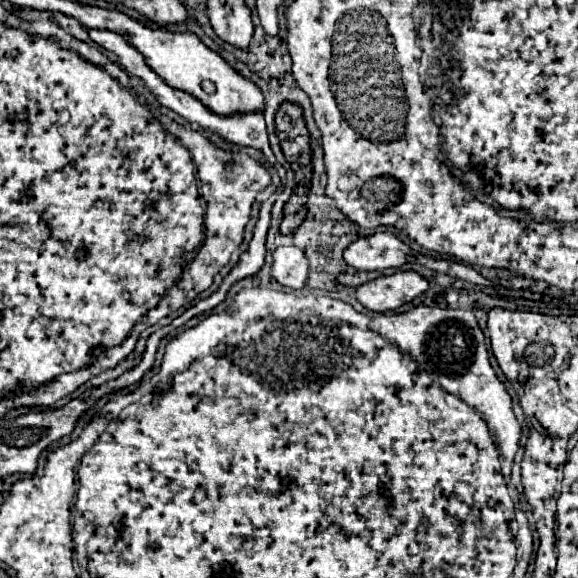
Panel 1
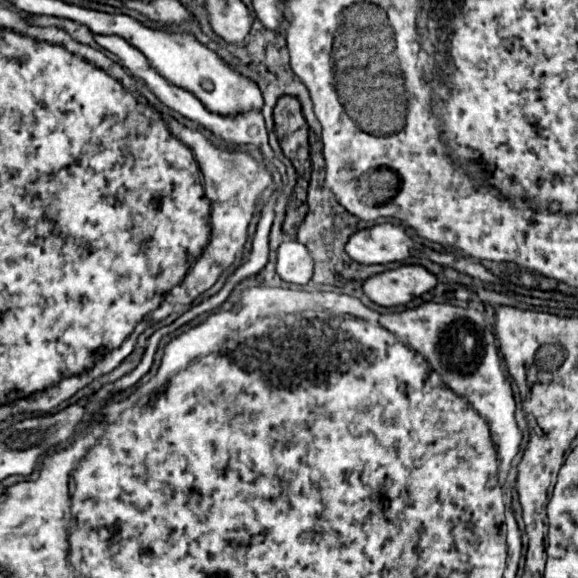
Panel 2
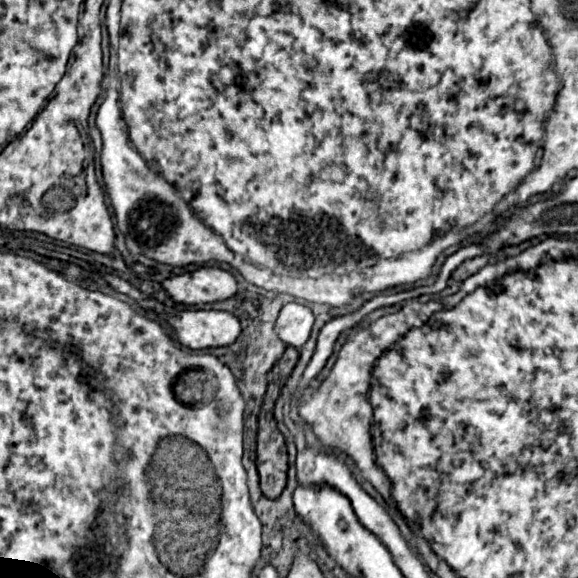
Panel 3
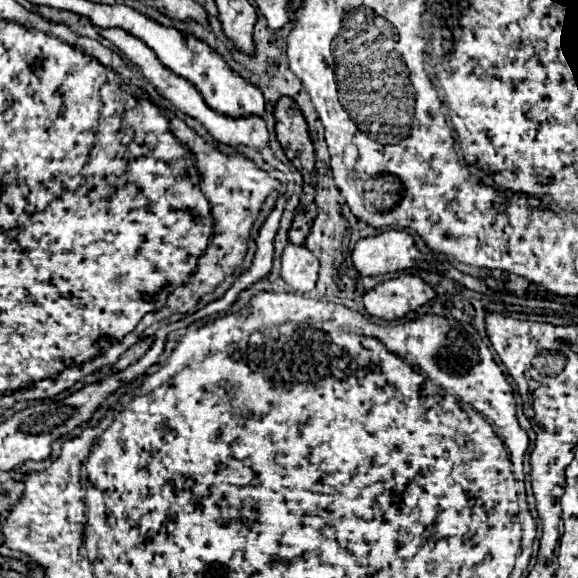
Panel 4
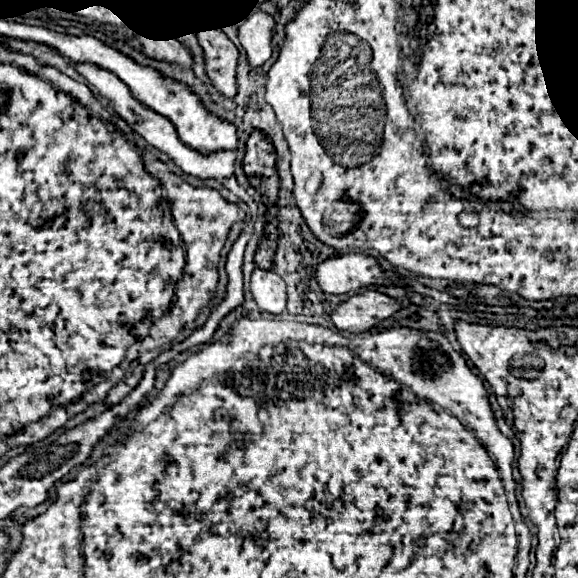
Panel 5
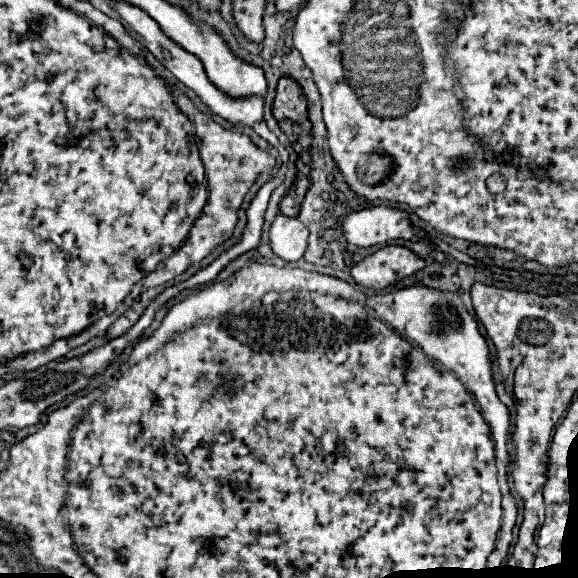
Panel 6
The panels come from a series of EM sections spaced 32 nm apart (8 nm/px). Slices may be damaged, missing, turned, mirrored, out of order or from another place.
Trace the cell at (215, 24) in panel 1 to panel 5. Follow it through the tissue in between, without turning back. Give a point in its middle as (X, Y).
(220, 54)

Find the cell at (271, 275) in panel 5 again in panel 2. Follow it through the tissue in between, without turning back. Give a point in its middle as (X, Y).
(294, 265)

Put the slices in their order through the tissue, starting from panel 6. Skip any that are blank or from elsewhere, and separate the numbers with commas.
6, 5, 4, 3, 2, 1

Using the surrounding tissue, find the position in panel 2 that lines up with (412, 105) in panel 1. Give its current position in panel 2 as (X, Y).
(410, 99)

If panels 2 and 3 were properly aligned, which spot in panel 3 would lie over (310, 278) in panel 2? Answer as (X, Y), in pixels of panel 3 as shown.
(284, 306)

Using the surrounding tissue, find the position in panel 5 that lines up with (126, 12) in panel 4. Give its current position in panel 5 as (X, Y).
(94, 45)

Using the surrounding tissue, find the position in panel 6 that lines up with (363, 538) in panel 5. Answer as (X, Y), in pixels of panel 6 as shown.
(351, 497)

